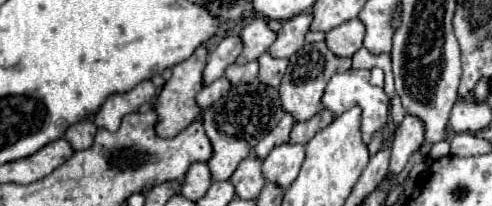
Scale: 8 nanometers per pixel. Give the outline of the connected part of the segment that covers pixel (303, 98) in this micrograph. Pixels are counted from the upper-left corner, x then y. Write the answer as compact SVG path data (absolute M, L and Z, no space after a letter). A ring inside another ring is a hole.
M326 42L304 44L304 46L290 58L288 70L286 70L284 78L282 78L282 84L280 84L282 108L284 108L286 112L290 112L298 122L304 122L304 120L312 118L312 116L322 108L322 94L324 94L324 88L326 88L328 80L332 78L332 74L348 70L350 64L352 64L350 58L336 56L336 54L326 46Z

